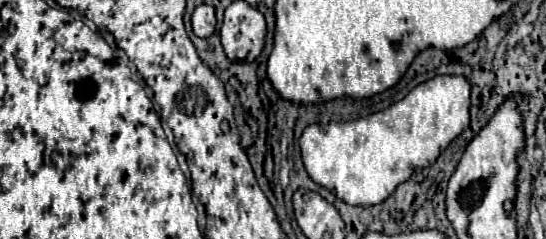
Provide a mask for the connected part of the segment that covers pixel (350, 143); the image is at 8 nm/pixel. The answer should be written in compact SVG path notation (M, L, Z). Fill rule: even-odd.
M437 75L417 85L405 99L393 103L385 111L371 113L357 121L309 125L305 127L299 145L307 175L321 187L335 193L347 205L377 205L383 203L415 169L423 169L443 153L443 149L469 125L469 83L465 77Z

